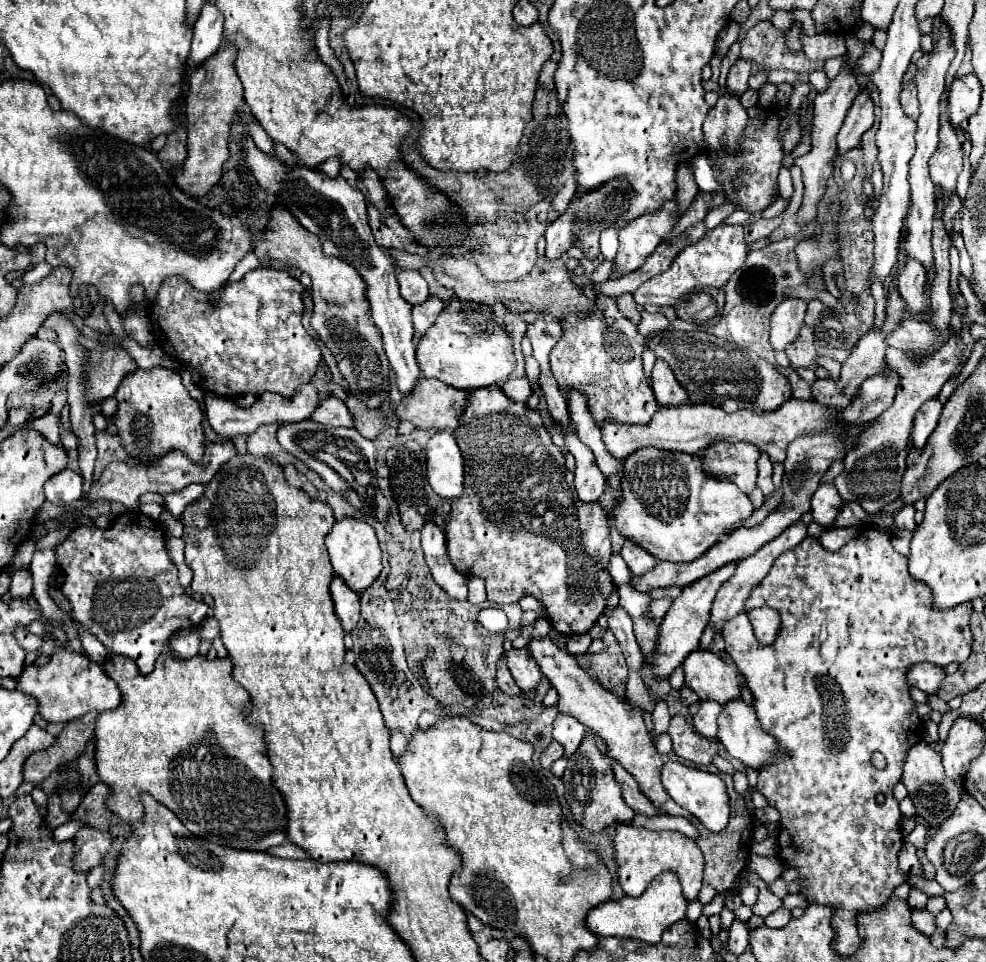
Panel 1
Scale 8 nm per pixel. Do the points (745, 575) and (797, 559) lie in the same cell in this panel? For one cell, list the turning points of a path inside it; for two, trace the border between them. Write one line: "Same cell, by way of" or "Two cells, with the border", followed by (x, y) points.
Two cells, with the border (747, 609), (747, 602), (751, 596), (751, 591), (767, 576), (773, 563), (783, 553), (793, 550), (808, 537)

